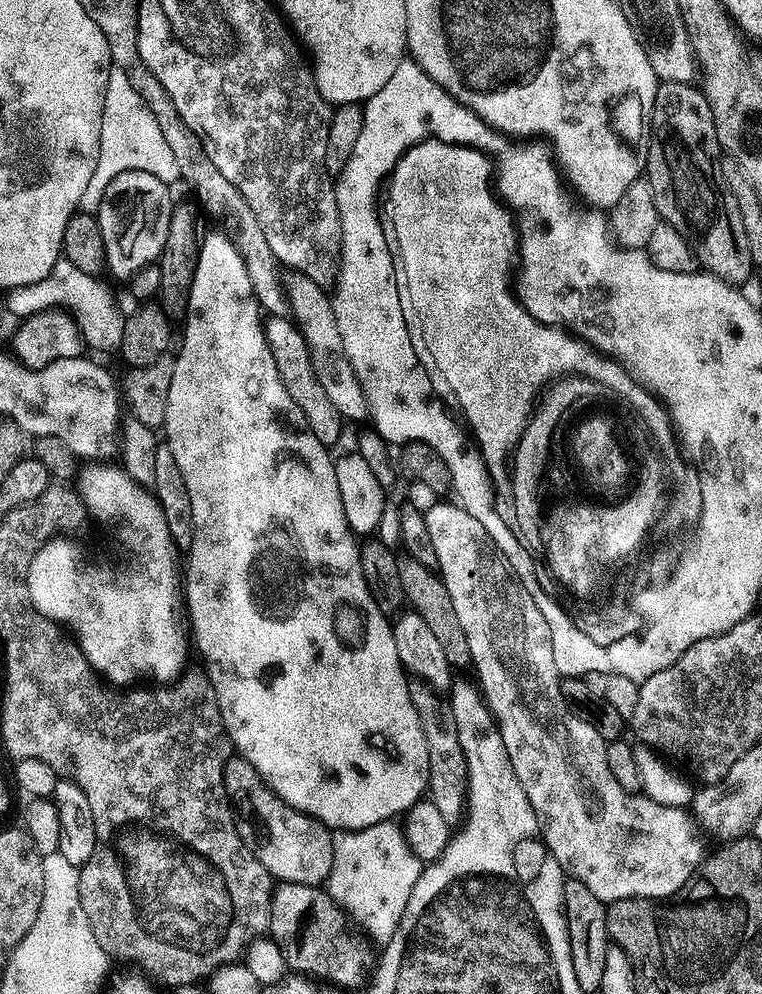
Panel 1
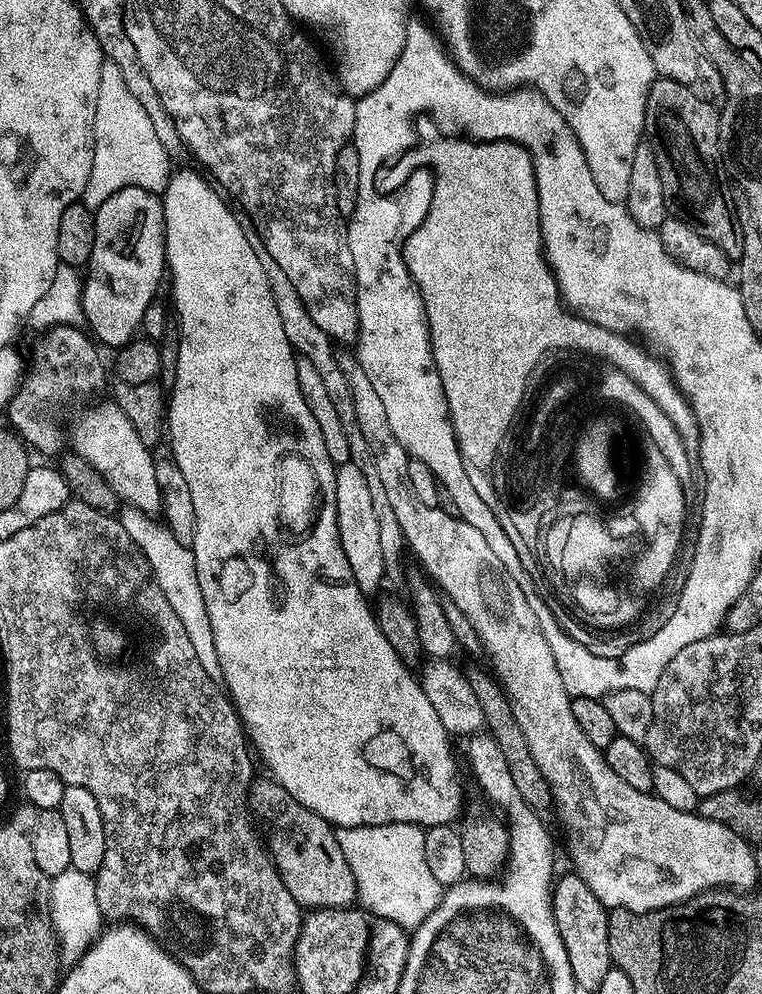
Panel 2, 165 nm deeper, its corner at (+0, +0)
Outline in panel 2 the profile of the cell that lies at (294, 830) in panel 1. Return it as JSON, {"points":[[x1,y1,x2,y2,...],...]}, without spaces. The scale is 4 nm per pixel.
{"points":[[271,778,253,779,252,785,248,787,248,806,262,829,268,852,276,864,276,869,280,871,286,890,290,890,294,902,298,902,301,909,347,908,357,903,354,874,350,874,350,862,346,862,346,854,342,854,342,846,338,846,336,828,333,825,318,814,314,814,314,810,306,810,302,802,294,799,283,786]]}

